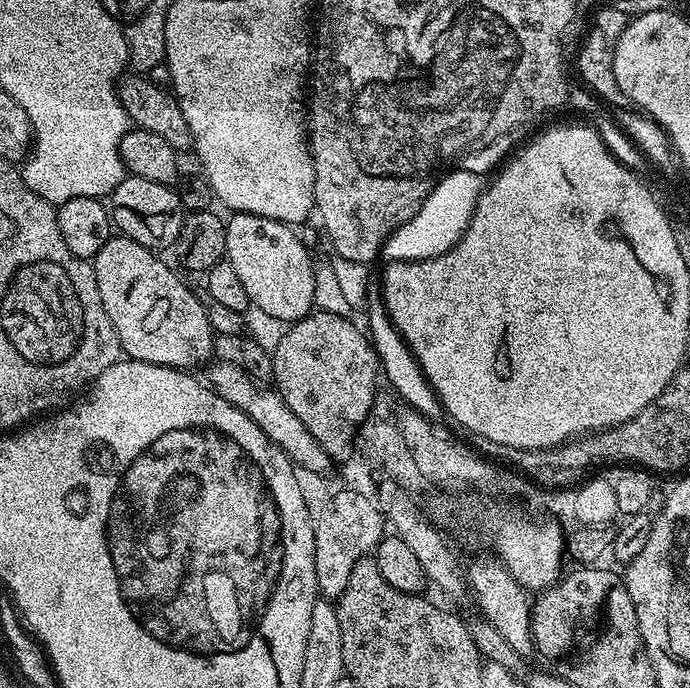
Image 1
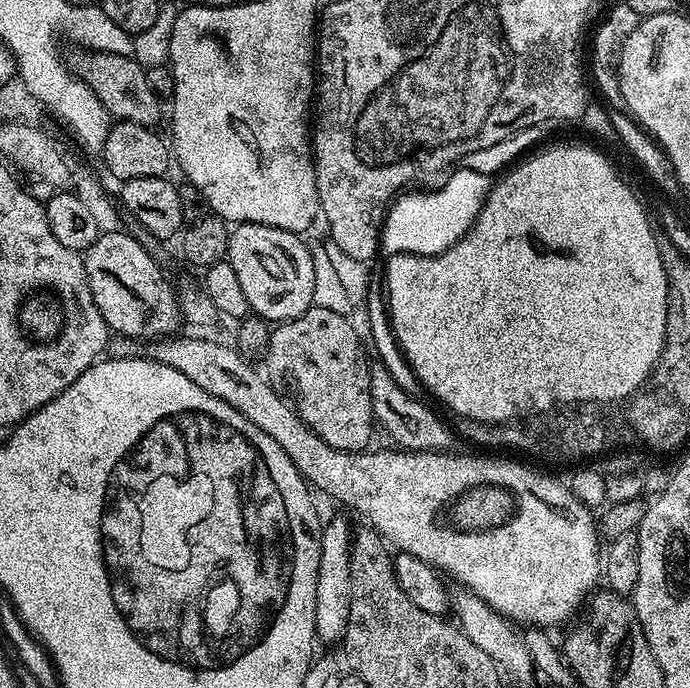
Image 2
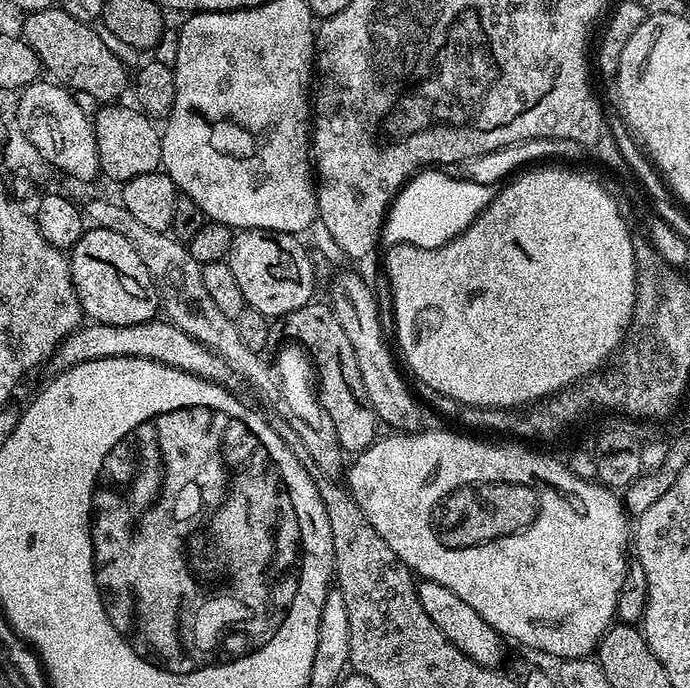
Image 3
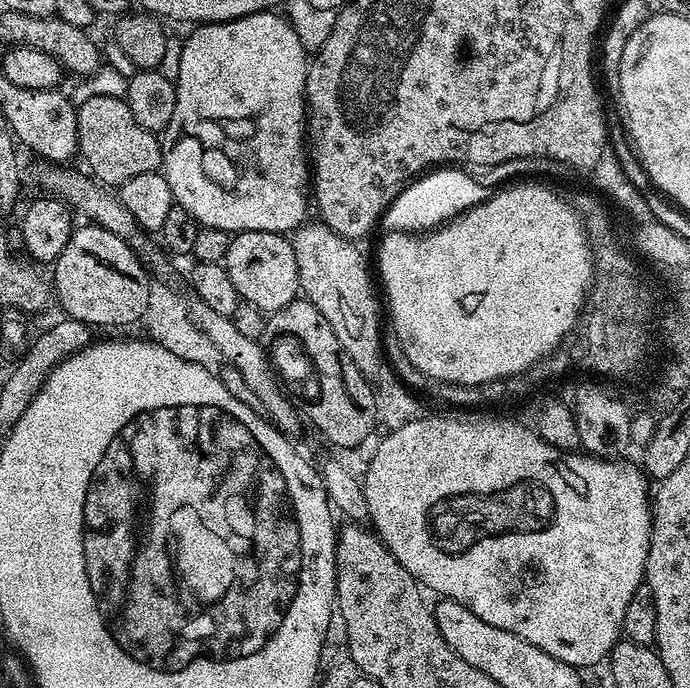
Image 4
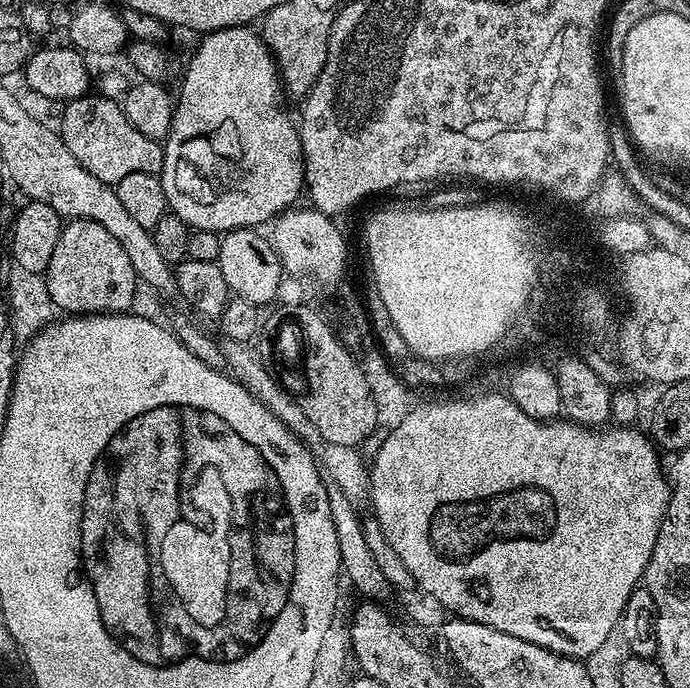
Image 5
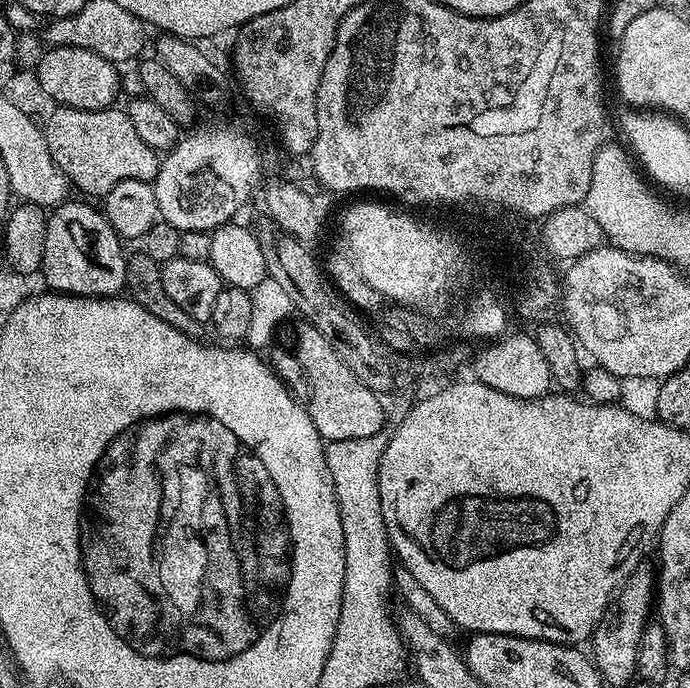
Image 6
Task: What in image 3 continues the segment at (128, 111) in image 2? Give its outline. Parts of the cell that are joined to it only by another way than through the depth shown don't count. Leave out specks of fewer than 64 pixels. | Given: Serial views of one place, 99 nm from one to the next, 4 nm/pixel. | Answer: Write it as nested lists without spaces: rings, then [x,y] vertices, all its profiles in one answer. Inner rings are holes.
[[[60,7],[27,13],[22,36],[38,54],[43,71],[55,83],[64,85],[73,93],[85,92],[99,102],[116,102],[123,97],[120,95],[124,91],[129,91],[129,69],[121,60],[114,58],[114,54],[110,54],[110,46],[102,42],[99,31],[92,24],[83,24],[70,17]]]

